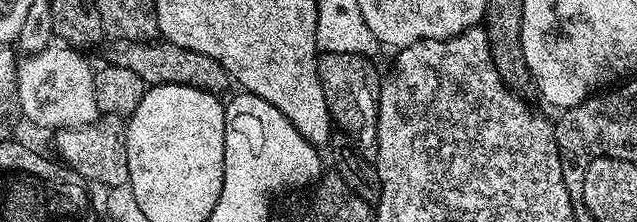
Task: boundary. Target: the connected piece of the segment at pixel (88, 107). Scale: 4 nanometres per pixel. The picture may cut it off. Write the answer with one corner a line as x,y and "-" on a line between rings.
51,47
43,49
40,53
31,53
21,62
17,70
18,94
17,104
21,116
24,115
38,129
75,129
91,125
93,121
99,120
100,114
96,107
96,95
94,94
94,69
85,61
83,54
73,47

